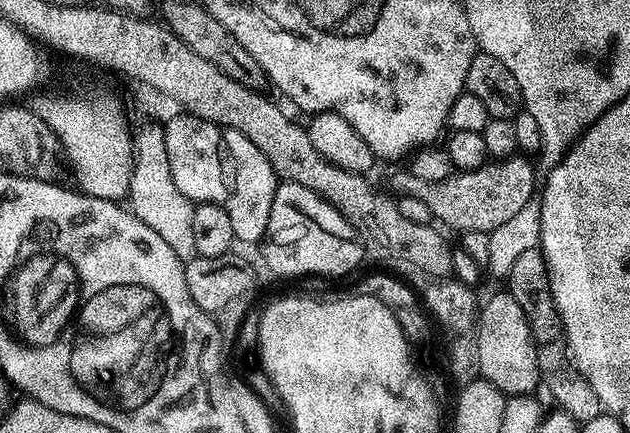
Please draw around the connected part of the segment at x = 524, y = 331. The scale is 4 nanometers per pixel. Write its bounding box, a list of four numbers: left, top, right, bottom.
[478,292,540,396]

